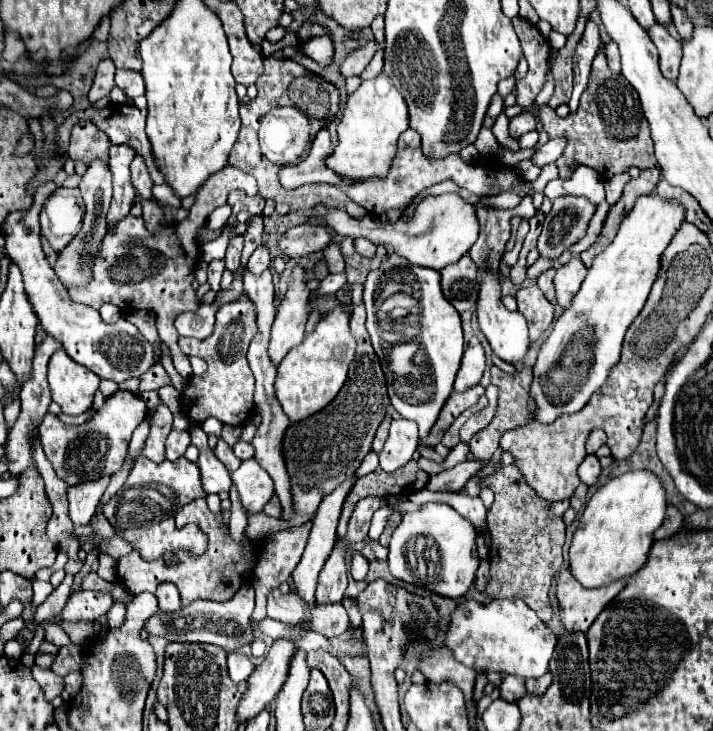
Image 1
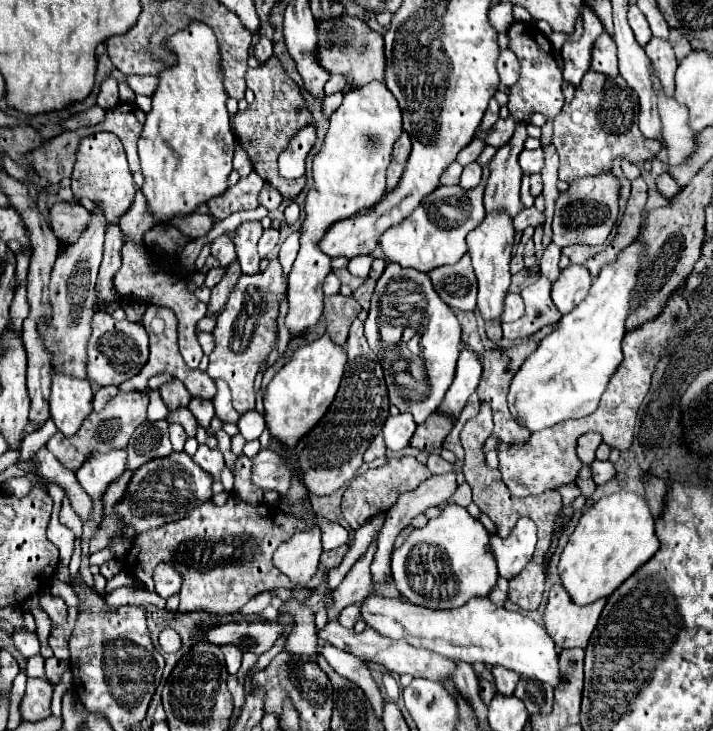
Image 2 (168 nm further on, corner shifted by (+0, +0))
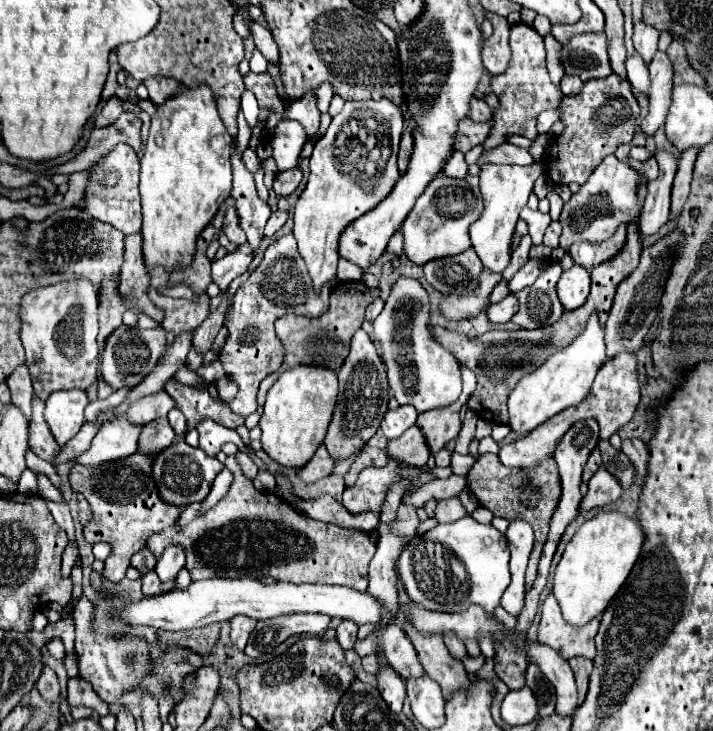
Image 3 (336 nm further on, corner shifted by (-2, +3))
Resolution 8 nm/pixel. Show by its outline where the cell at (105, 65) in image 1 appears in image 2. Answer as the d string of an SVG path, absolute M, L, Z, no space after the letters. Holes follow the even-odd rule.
M112 75L102 83L102 89L100 89L100 95L98 95L96 103L104 109L112 109L118 103L118 83Z

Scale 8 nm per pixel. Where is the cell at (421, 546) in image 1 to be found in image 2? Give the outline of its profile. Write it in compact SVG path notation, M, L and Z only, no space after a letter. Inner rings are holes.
M446 505L440 517L430 519L426 527L416 529L408 541L392 555L392 579L396 589L410 603L428 609L456 609L474 597L488 597L496 587L498 577L500 575L494 563L494 553L490 551L490 533L478 519L470 517L470 513L458 505Z

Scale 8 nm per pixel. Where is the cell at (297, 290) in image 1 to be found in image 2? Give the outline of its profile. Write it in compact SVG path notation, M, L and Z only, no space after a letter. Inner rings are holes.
M372 81L362 89L348 91L342 105L332 113L330 127L320 151L312 161L314 187L306 195L304 221L300 225L300 251L288 275L288 315L290 333L314 325L322 315L322 283L332 271L330 257L320 251L320 237L330 225L374 207L386 193L386 169L392 159L392 145L402 135L402 113L382 81Z

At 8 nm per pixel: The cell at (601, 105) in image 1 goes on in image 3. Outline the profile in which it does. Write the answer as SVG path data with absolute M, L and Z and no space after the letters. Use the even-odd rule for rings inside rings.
M608 76L584 82L582 90L574 96L564 96L560 102L560 120L564 122L564 132L556 136L544 160L546 174L556 184L578 182L584 184L594 168L608 156L614 154L620 144L630 144L634 138L634 128L640 118L640 106L632 94L626 78Z

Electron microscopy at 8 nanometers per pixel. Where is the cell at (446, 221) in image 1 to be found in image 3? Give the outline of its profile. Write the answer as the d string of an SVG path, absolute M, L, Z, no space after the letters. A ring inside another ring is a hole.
M438 176L428 184L428 188L422 192L422 196L416 200L416 206L400 226L404 236L404 256L424 266L430 260L444 258L444 256L456 256L470 248L470 236L468 228L472 222L478 220L482 212L482 200L480 190L476 186L470 186L466 180L460 178L448 178Z

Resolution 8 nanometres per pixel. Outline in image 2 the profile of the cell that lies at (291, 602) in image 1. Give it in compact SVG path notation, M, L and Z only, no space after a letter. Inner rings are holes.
M330 621L318 635L322 639L330 641L334 647L338 647L342 651L350 651L352 655L358 655L358 659L362 659L364 663L380 663L388 671L394 671L398 675L408 673L412 677L424 677L424 679L432 679L432 681L442 681L446 677L452 677L452 673L454 673L454 661L450 661L450 659L446 659L446 657L442 657L442 655L438 655L434 651L410 647L406 641L392 641L388 637L382 637L370 627L364 633L356 633L352 629L344 629L338 621Z

